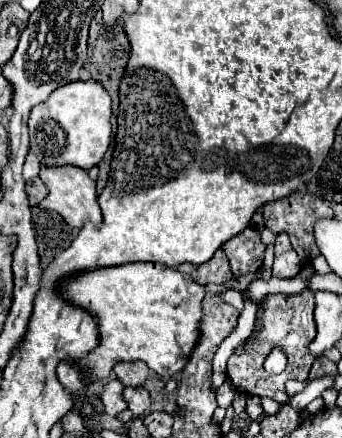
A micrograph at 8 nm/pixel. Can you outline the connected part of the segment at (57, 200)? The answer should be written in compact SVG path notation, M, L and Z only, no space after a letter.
M41 167L39 175L49 187L49 195L39 203L39 207L57 211L73 229L81 229L83 223L93 223L99 227L103 223L103 213L97 201L97 183L87 175L85 169L79 167Z

